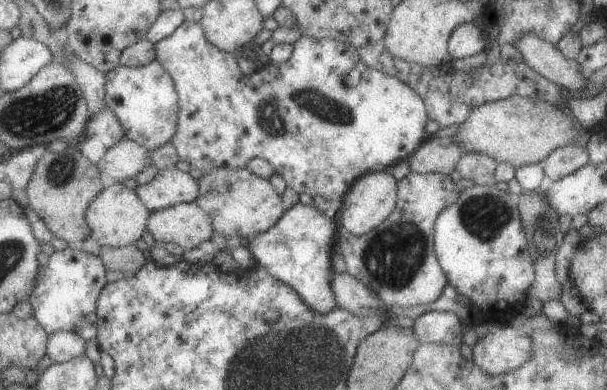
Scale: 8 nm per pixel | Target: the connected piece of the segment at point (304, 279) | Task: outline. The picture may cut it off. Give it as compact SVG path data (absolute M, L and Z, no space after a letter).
M297 203L285 210L275 226L250 240L250 249L260 267L291 285L314 311L329 314L338 307L337 295L332 287L335 274L332 252L336 249L337 235L341 232L338 215L326 217L313 203Z

